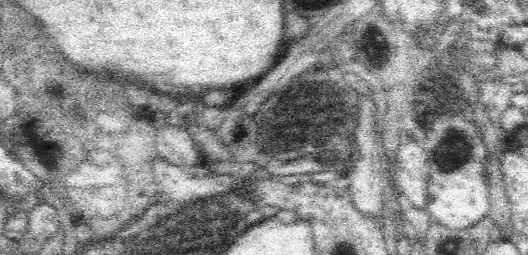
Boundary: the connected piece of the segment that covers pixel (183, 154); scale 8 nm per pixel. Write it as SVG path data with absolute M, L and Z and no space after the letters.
M156 124L156 149L158 158L172 165L192 167L201 163L199 148L184 127Z

